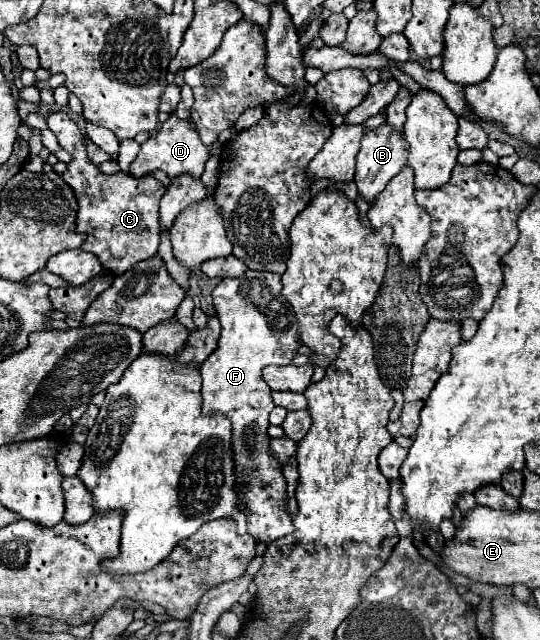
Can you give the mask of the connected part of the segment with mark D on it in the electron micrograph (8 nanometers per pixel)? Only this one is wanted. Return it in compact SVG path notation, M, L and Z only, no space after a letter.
M170 114L170 118L162 124L162 128L156 132L156 136L152 136L150 140L146 140L142 144L136 160L130 164L130 172L132 172L132 176L144 176L154 170L162 170L170 178L176 178L178 174L192 174L194 178L200 178L208 158L210 158L210 150L200 140L192 122L182 120L176 114Z

